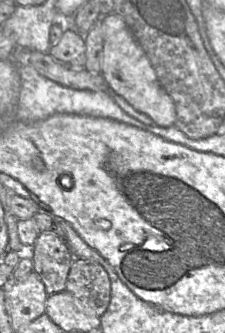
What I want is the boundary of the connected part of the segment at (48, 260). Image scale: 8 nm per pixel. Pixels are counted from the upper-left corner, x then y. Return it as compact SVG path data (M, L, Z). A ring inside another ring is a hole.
M40 232L32 247L33 271L42 280L48 295L65 290L75 259L67 242L53 233Z

